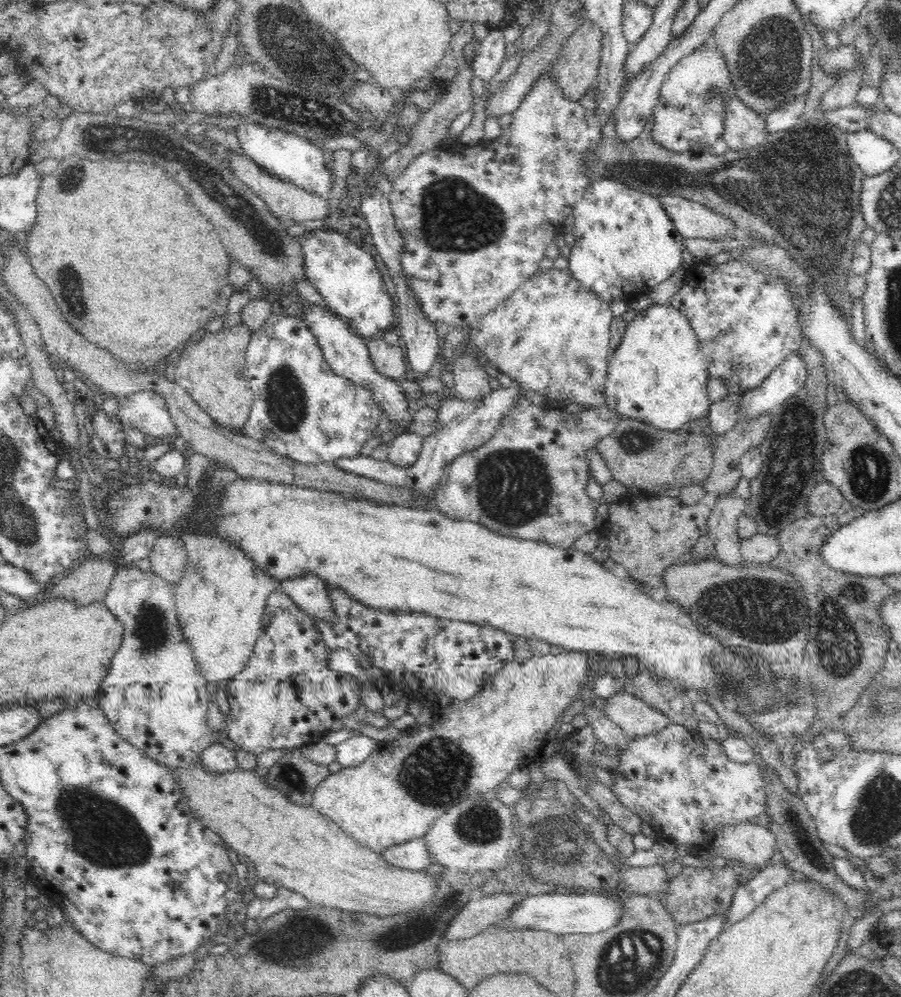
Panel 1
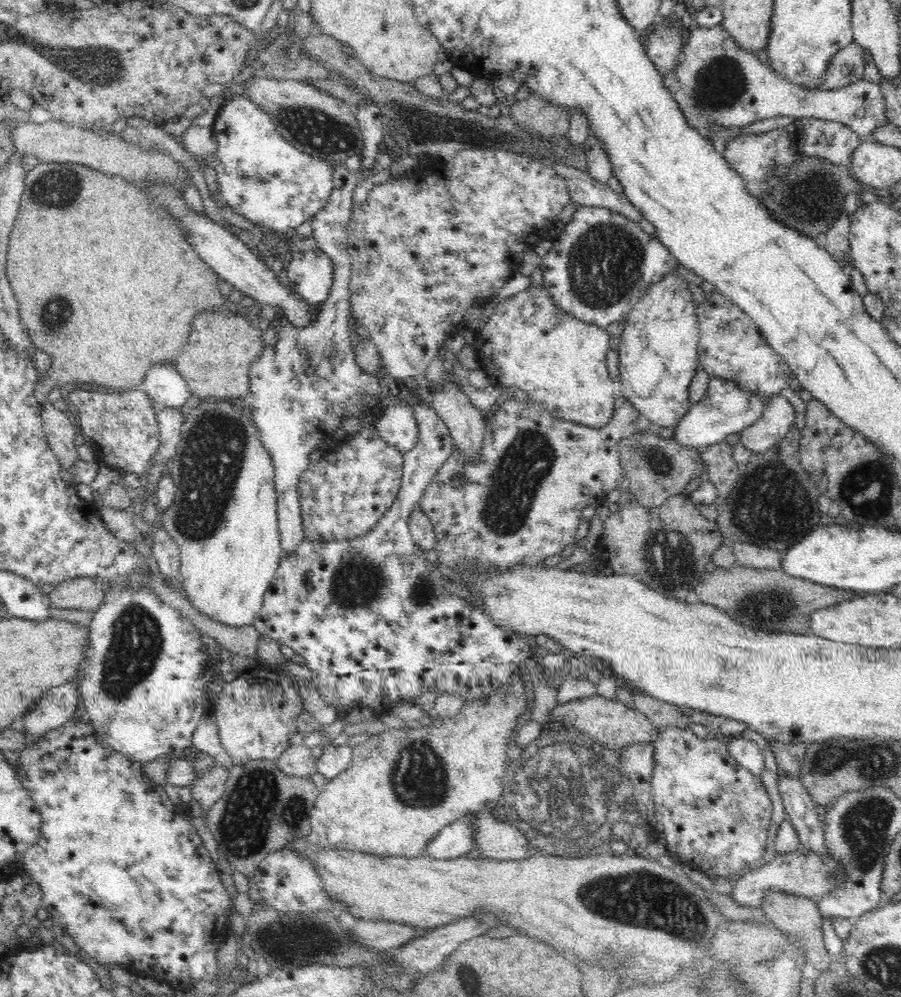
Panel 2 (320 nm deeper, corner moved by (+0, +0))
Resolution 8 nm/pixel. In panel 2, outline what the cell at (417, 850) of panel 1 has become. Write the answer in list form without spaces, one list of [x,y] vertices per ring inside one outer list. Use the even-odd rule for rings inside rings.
[[[460,819],[445,826],[426,846],[426,855],[444,860],[466,857],[474,849],[474,829],[470,819]]]

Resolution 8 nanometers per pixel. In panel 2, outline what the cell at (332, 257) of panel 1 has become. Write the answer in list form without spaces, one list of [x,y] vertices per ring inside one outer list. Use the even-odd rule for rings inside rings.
[[[319,248],[292,253],[286,266],[290,288],[308,303],[327,299],[334,284],[332,259]]]

